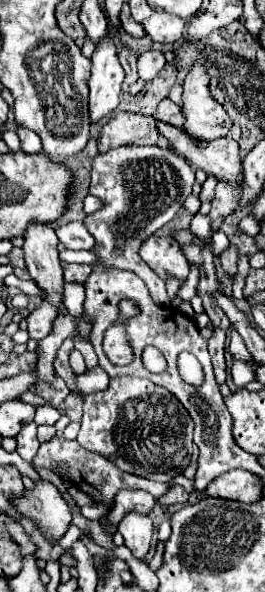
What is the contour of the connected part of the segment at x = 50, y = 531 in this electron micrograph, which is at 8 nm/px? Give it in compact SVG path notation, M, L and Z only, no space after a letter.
M48 481L36 483L32 493L26 491L22 499L16 499L16 507L22 515L32 517L50 539L62 539L72 521L72 513L58 487Z

